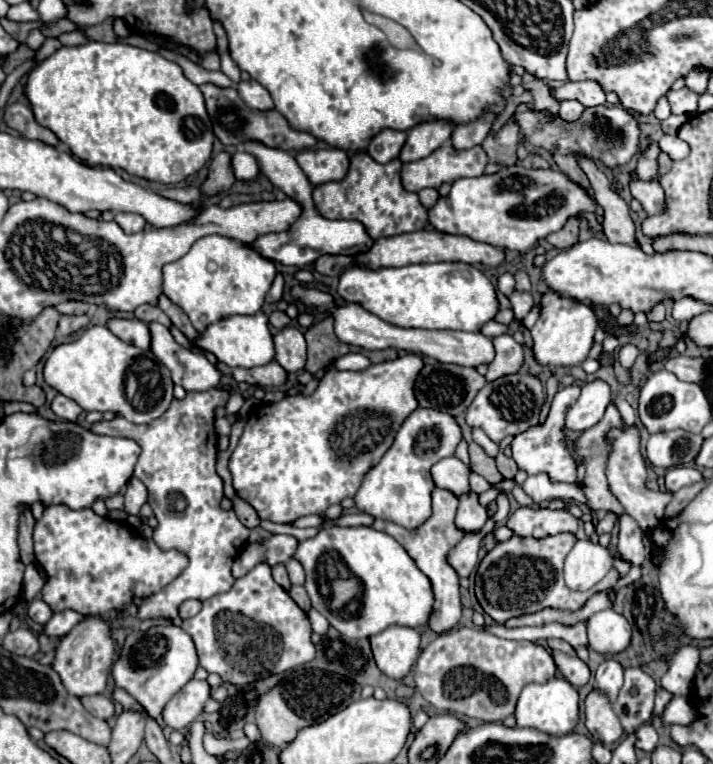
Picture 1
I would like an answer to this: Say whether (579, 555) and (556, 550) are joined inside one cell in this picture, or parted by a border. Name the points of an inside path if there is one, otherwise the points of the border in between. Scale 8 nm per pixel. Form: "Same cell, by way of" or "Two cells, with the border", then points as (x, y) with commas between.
Two cells, with the border (577, 540), (577, 542), (574, 544), (574, 547), (570, 550), (570, 553), (566, 556), (565, 564), (563, 565), (563, 575), (565, 581)

